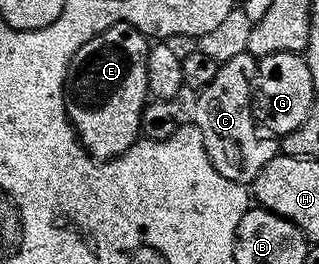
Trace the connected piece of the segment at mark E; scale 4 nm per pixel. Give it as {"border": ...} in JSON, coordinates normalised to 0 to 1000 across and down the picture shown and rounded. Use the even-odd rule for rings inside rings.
{"border":[[[376,91],[298,136],[257,189],[226,201],[213,269],[213,330],[201,341],[201,383],[213,405],[213,455],[251,511],[251,534],[285,591],[317,614],[367,606],[395,583],[442,527],[445,432],[470,386],[464,345],[464,189],[470,152],[433,110],[401,91]]]}

